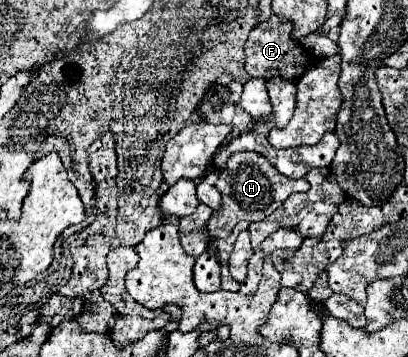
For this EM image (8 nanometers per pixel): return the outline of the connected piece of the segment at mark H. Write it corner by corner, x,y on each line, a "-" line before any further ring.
243,150
243,152
235,152
229,158
229,162
225,164
225,170
221,170
219,180
215,182
215,188
221,192
221,208
215,216
207,220
207,232
213,238
227,238
239,220
257,222
267,218
291,194
307,192
309,182
305,178
299,178
299,180
287,178
273,164
269,164
267,158
263,158
261,154

